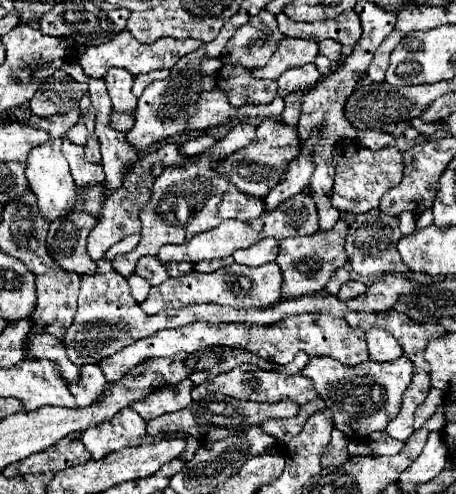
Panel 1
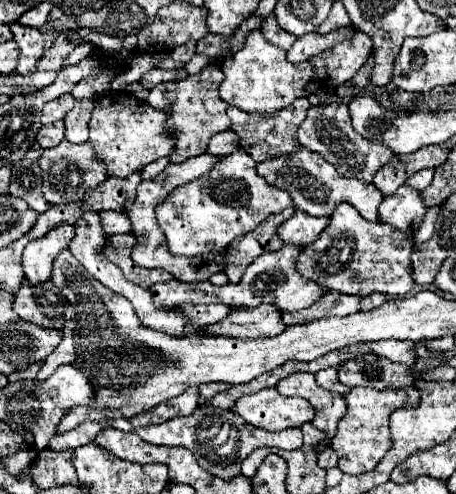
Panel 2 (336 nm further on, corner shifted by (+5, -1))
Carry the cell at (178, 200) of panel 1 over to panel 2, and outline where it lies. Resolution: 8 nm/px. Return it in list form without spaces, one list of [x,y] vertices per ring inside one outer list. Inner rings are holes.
[[[239,148],[215,164],[215,168],[203,174],[203,178],[175,188],[155,212],[159,226],[167,236],[169,252],[195,256],[229,246],[237,236],[255,230],[269,214],[293,206],[291,196],[277,186],[267,184],[265,178],[257,174],[255,160]]]

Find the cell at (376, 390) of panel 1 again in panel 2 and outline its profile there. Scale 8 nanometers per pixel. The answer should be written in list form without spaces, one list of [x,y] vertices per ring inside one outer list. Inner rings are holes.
[[[409,386],[407,390],[367,390],[367,388],[351,388],[345,396],[347,400],[347,414],[339,420],[339,428],[331,438],[331,448],[339,456],[337,468],[343,474],[359,476],[371,472],[385,452],[391,448],[391,432],[389,432],[389,416],[397,408],[415,408],[419,406],[419,392]]]

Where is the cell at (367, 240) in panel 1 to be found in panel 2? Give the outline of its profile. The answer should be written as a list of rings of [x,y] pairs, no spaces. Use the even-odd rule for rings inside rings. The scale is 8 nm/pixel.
[[[403,184],[395,194],[387,196],[381,202],[379,218],[383,224],[393,224],[395,228],[413,234],[419,228],[419,224],[425,216],[425,210],[427,210],[427,206],[423,204],[419,190]]]

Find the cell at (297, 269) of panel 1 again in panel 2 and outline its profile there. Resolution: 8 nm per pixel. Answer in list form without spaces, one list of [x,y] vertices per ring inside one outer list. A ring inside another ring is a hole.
[[[339,204],[331,214],[331,224],[323,234],[299,256],[299,272],[327,290],[343,294],[369,296],[373,292],[389,296],[405,296],[413,290],[411,276],[411,234],[395,230],[389,224],[367,222],[351,204]]]

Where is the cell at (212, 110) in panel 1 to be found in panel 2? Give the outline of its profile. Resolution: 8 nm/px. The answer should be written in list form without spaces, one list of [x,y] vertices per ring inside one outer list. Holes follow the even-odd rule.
[[[109,92],[101,96],[95,102],[95,110],[89,120],[89,142],[95,146],[95,150],[99,150],[99,154],[103,154],[109,176],[127,178],[147,164],[169,156],[175,140],[167,136],[165,120],[167,116],[161,114],[161,110],[147,106],[125,92]]]

